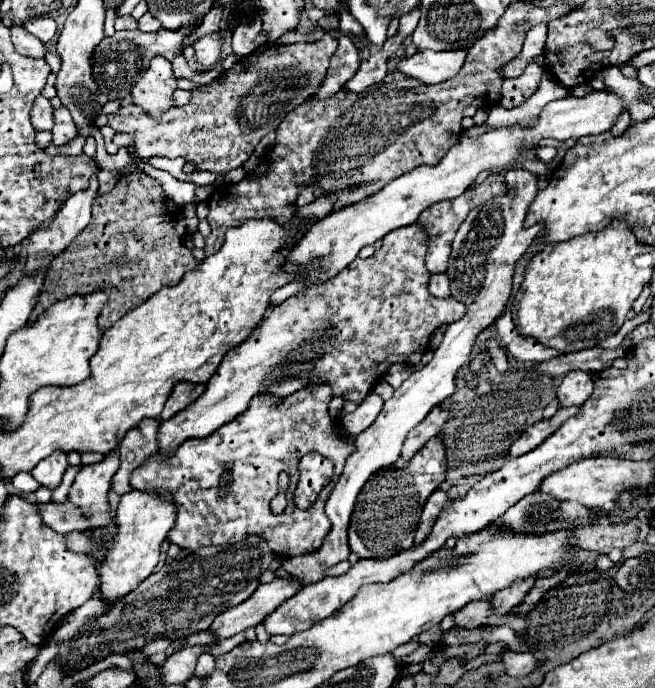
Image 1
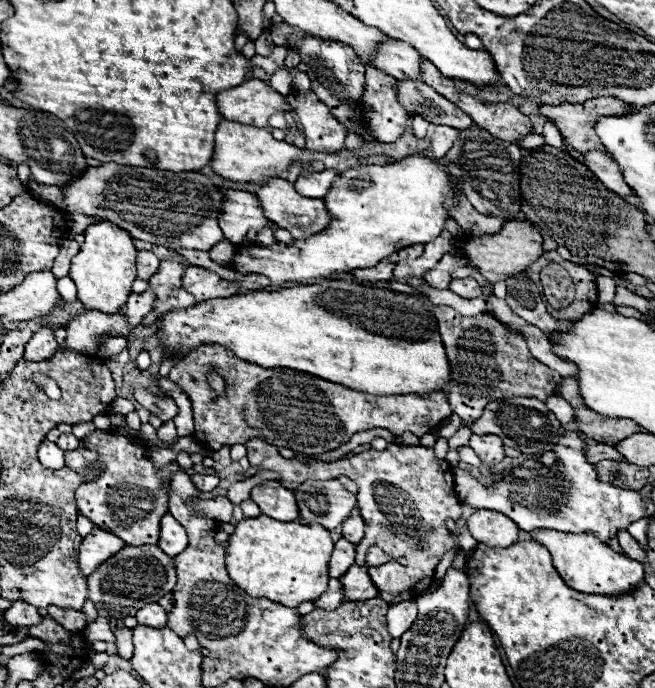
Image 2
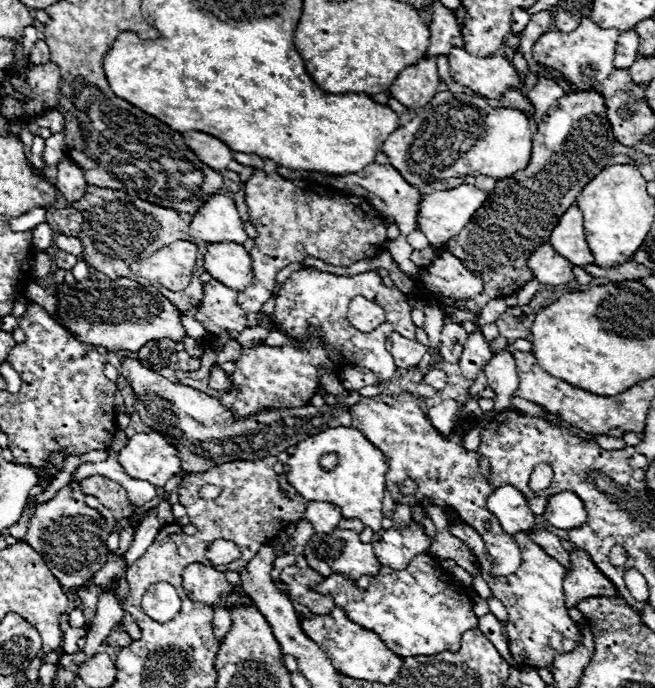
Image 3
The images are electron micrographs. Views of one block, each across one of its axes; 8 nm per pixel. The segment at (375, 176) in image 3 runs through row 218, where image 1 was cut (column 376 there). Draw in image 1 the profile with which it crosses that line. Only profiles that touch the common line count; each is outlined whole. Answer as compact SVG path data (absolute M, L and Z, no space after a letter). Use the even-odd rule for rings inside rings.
M370 392L354 412L341 418L343 428L345 427L348 434L360 434L362 430L366 430L376 420L376 416L382 410L382 404L384 404L382 398L376 392Z

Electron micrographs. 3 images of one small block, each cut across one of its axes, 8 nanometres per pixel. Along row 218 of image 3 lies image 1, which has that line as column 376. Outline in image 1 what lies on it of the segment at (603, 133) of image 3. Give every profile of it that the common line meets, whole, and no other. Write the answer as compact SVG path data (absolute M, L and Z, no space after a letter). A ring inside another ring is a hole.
M442 436L430 438L410 460L402 456L394 462L394 466L384 466L362 486L358 494L350 528L348 528L348 544L354 554L360 558L376 558L384 560L400 550L414 546L414 532L418 526L418 518L422 506L428 496L446 480L446 450Z

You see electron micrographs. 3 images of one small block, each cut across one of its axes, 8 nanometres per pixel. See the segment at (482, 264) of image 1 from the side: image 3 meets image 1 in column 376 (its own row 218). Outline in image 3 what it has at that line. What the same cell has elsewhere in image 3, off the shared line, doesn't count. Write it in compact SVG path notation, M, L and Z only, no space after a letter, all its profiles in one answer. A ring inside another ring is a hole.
M462 184L462 186L452 188L452 190L426 194L420 200L420 206L418 206L418 226L416 226L416 230L424 232L428 236L428 240L432 242L432 246L438 248L444 242L448 242L452 236L456 236L470 222L474 212L484 204L486 196L488 196L488 192L482 192L472 184Z

